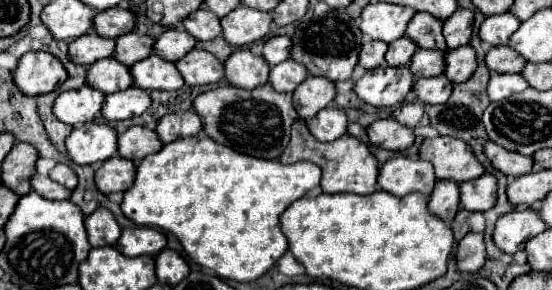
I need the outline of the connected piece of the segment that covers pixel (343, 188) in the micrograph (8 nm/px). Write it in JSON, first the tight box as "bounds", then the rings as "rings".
{"bounds":[279,121,379,195],"rings":[[[295,121],[293,129],[291,129],[291,141],[289,141],[285,153],[279,157],[279,161],[283,165],[291,165],[291,163],[297,163],[297,161],[309,161],[309,163],[315,163],[317,167],[321,167],[321,171],[323,171],[323,175],[321,175],[323,193],[369,195],[369,193],[377,191],[379,165],[377,165],[375,157],[371,155],[371,151],[367,149],[367,145],[363,145],[359,139],[351,137],[349,133],[341,135],[339,139],[335,139],[331,143],[321,143],[309,133],[305,121]]]}

